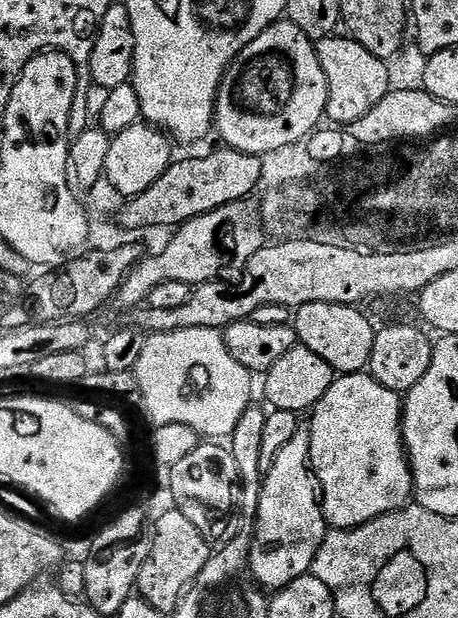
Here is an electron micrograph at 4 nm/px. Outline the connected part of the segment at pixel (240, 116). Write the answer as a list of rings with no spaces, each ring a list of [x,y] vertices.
[[[279,20],[267,28],[264,32],[260,32],[260,36],[256,36],[256,40],[252,40],[252,44],[245,46],[238,55],[232,60],[232,64],[226,70],[226,75],[222,77],[222,83],[218,89],[218,103],[214,109],[214,126],[216,134],[223,138],[225,145],[233,150],[239,150],[242,153],[263,156],[272,153],[280,148],[285,148],[290,144],[296,144],[297,141],[307,139],[315,130],[319,129],[320,123],[323,121],[326,112],[326,101],[328,100],[328,84],[324,80],[324,68],[320,68],[320,60],[315,43],[308,36],[304,36],[304,32],[300,32],[300,28],[296,28],[296,24],[292,24],[288,20]]]

